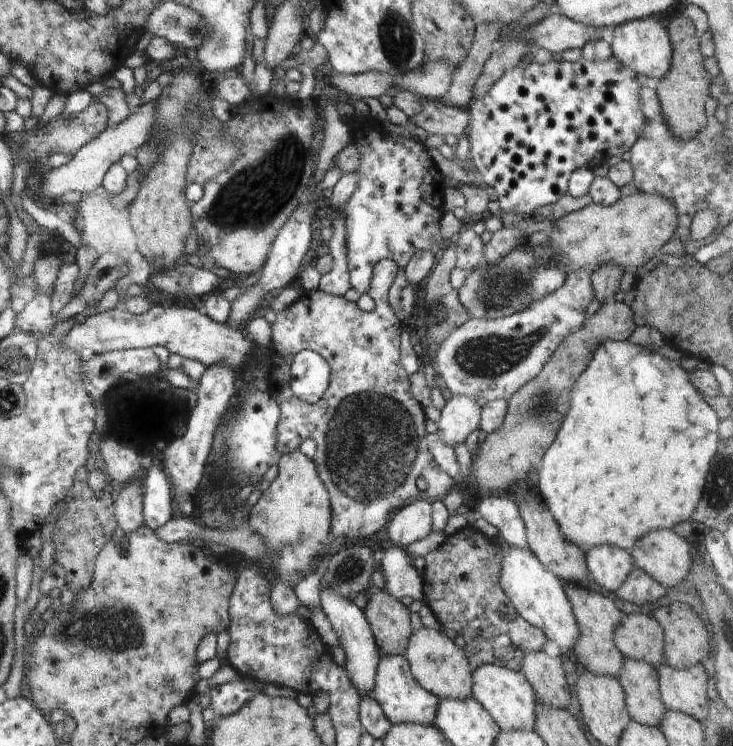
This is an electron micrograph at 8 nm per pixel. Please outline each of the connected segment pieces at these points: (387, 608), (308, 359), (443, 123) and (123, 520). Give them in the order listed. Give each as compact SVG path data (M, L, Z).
M386 590L368 598L363 613L380 654L404 655L413 633L408 607Z
M302 349L290 364L290 388L302 402L318 402L330 386L330 365L318 352Z
M440 100L424 101L422 110L411 117L412 122L428 134L440 136L460 136L462 132L466 132L469 125L469 111L446 106Z
M133 480L124 484L124 488L113 503L117 526L120 526L125 534L132 534L138 526L142 526L144 522L143 494L140 485L135 484Z

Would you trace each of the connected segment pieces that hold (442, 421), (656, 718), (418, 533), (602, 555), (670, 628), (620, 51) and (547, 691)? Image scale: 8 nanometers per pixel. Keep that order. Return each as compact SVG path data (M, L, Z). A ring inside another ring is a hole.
M453 396L440 409L436 434L444 444L456 447L479 428L481 407L476 401L476 398L470 396Z
M625 658L624 664L622 664L622 674L620 674L617 679L624 691L626 708L628 708L630 717L638 722L638 724L653 726L654 728L660 729L662 720L664 720L664 716L666 716L667 709L662 700L660 700L657 669L646 664L646 662Z
M425 499L413 500L398 510L398 513L389 520L383 534L386 534L395 546L406 548L409 544L426 538L432 531L432 502Z
M597 546L585 553L585 558L592 580L614 593L622 588L630 570L635 567L629 551L617 546Z
M673 602L654 610L653 617L660 623L664 632L664 657L672 668L690 668L692 664L702 664L713 651L712 639L704 622L690 605Z
M642 18L618 25L613 31L611 44L613 58L634 70L640 76L660 80L670 70L672 64L672 44L667 28L658 20Z
M544 651L526 652L520 671L534 688L539 702L552 708L568 708L573 690L569 688L560 656L551 657Z

